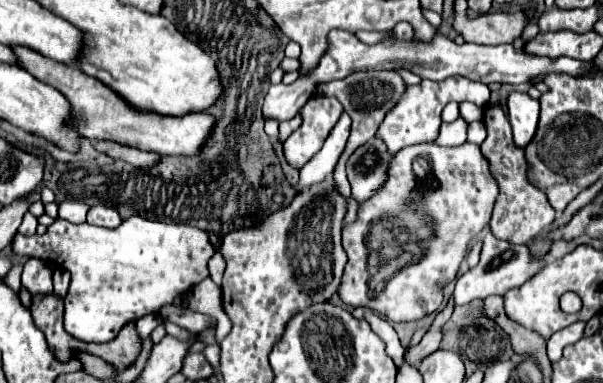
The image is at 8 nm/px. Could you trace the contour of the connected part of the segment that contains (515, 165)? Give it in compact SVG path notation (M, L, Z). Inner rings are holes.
M490 102L484 106L484 126L486 126L486 140L482 142L480 150L484 158L490 162L490 170L498 180L500 194L494 204L490 230L496 238L514 242L514 244L526 244L532 236L546 230L554 222L554 208L546 200L546 194L542 194L540 188L528 182L528 162L522 148L514 146L510 122L504 112L504 108L498 102Z

